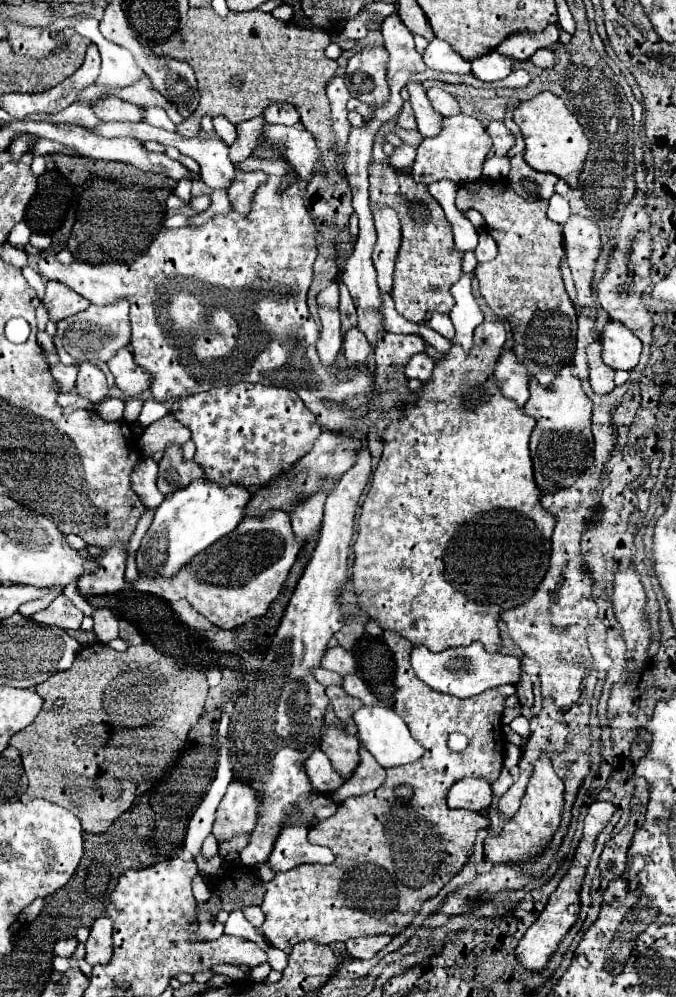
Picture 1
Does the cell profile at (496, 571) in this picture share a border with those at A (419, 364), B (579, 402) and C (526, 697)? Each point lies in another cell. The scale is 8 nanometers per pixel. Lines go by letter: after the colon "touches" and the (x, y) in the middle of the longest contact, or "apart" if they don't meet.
A: touches (432, 372)
B: touches (529, 450)
C: apart

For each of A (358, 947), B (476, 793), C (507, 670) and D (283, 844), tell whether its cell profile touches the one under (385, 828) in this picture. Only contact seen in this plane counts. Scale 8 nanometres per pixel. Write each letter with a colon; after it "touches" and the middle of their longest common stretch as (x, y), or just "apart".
A: touches (370, 935)
B: touches (460, 779)
C: touches (439, 690)
D: touches (312, 862)

